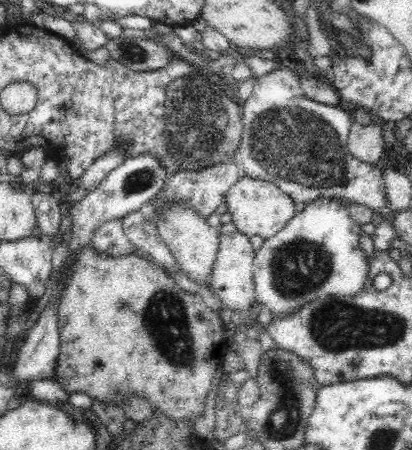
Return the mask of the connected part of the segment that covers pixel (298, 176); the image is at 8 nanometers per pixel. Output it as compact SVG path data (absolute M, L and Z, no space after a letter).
M278 64L270 73L256 79L249 98L241 107L243 134L239 147L240 159L244 165L244 173L252 179L274 183L294 203L314 202L320 198L348 199L354 205L364 205L373 214L380 216L391 225L396 213L388 208L386 188L382 171L377 166L370 166L352 156L348 150L347 139L351 130L353 117L346 106L332 107L318 103L305 96L299 77L290 67Z

